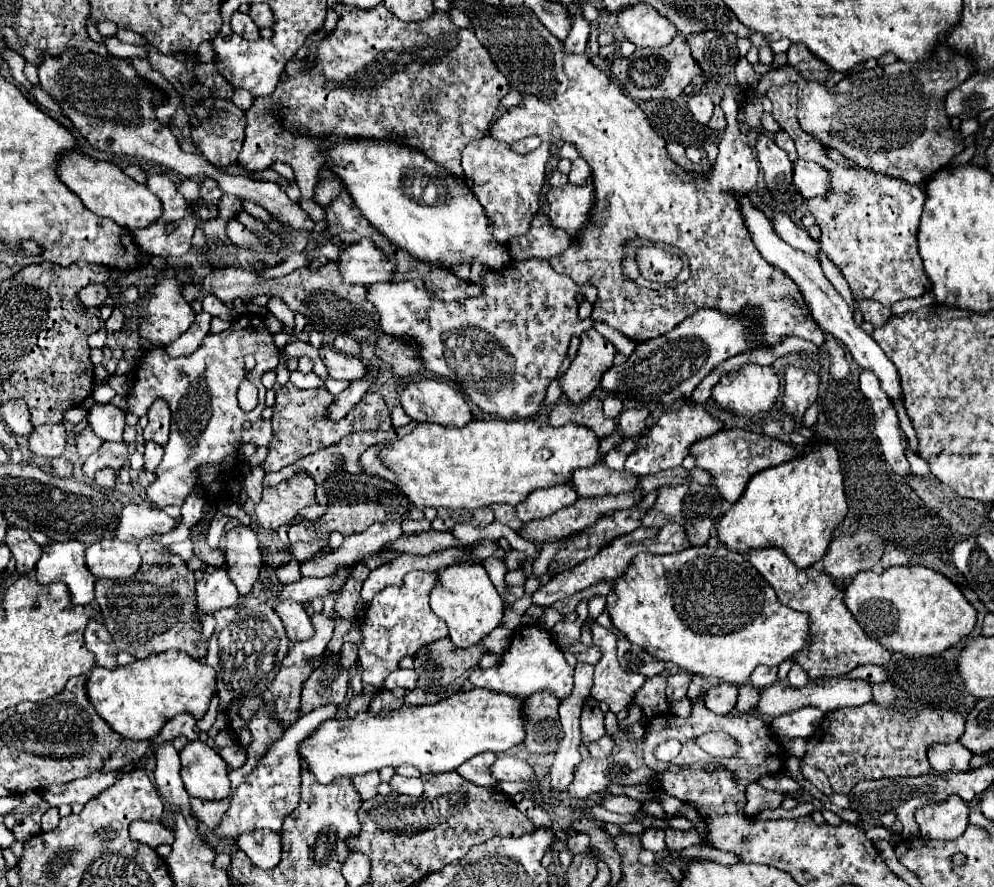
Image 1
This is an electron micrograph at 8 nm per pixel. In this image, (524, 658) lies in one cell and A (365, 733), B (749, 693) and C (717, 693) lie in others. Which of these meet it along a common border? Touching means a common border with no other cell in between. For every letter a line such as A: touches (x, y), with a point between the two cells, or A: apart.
A: touches (500, 691)
B: apart
C: apart

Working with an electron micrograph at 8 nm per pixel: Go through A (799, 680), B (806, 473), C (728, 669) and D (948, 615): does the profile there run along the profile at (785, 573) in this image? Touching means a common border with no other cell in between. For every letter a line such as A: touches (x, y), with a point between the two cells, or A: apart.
A: touches (803, 669)
B: touches (785, 554)
C: touches (782, 604)
D: touches (850, 610)

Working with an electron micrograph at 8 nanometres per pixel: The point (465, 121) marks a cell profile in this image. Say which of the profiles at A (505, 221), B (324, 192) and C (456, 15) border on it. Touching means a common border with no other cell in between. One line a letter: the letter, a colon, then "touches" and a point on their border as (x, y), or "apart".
A: touches (462, 152)
B: touches (316, 184)
C: touches (454, 23)

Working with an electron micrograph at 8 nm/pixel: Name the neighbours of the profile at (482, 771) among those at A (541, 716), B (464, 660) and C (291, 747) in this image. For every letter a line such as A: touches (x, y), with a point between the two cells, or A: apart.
A: apart
B: apart
C: apart

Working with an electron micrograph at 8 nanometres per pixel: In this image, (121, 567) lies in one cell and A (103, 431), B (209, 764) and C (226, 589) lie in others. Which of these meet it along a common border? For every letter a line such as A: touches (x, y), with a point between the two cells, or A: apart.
A: apart
B: apart
C: apart

